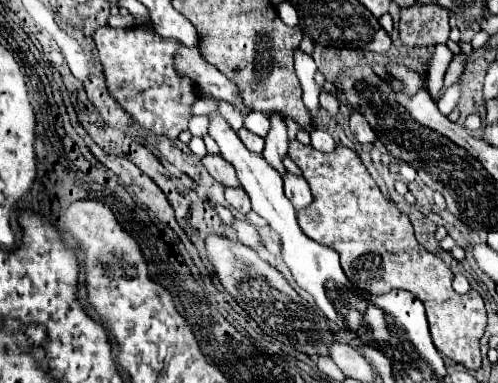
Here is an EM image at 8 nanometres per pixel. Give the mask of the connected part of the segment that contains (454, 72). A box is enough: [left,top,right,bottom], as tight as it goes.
[434,53,467,103]

